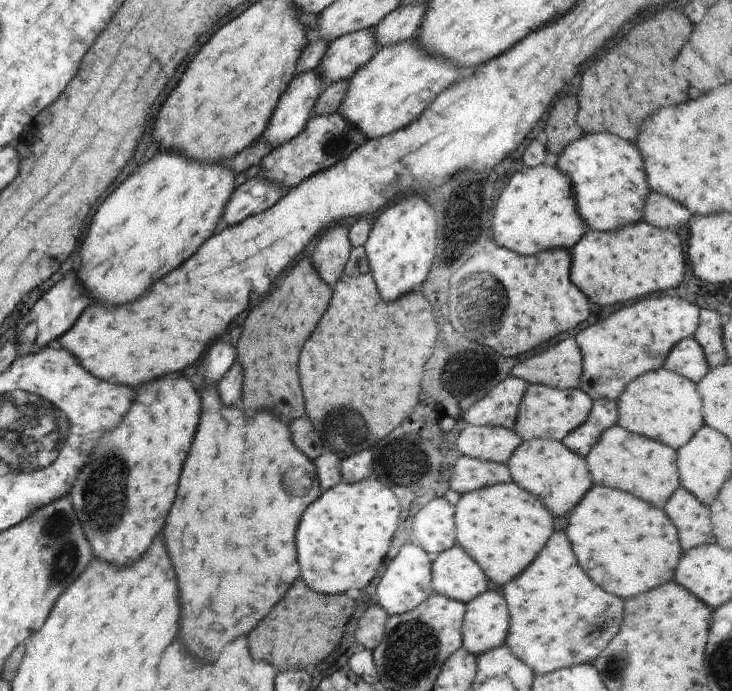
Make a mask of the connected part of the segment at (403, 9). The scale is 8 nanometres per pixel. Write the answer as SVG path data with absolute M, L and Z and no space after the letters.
M426 4L400 5L389 12L373 29L376 46L379 49L400 44L410 38L415 38L414 33L420 29L424 20Z

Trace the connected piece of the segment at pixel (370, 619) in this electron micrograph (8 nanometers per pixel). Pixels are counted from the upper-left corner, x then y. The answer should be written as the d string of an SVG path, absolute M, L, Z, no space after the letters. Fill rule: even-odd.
M370 604L366 606L356 628L358 644L362 644L362 646L373 651L372 648L376 648L382 642L388 617L380 605Z

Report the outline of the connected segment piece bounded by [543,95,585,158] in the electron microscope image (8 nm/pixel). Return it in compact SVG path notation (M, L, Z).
M574 96L560 98L546 120L547 152L560 156L564 148L568 148L574 140L578 140L585 132L578 126L576 116L579 109L579 99Z

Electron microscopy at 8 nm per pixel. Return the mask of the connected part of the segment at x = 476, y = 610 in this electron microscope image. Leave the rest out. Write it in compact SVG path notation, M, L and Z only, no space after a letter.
M487 590L465 603L463 647L476 656L505 644L510 615L503 594Z

